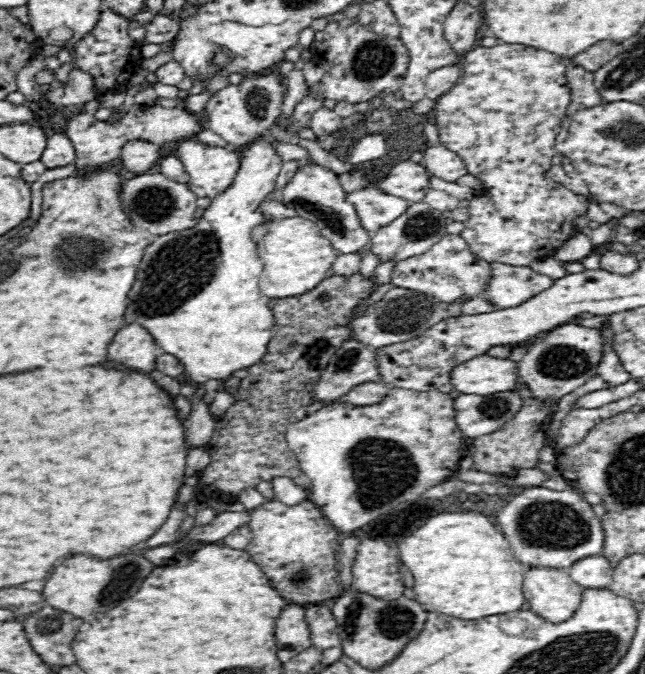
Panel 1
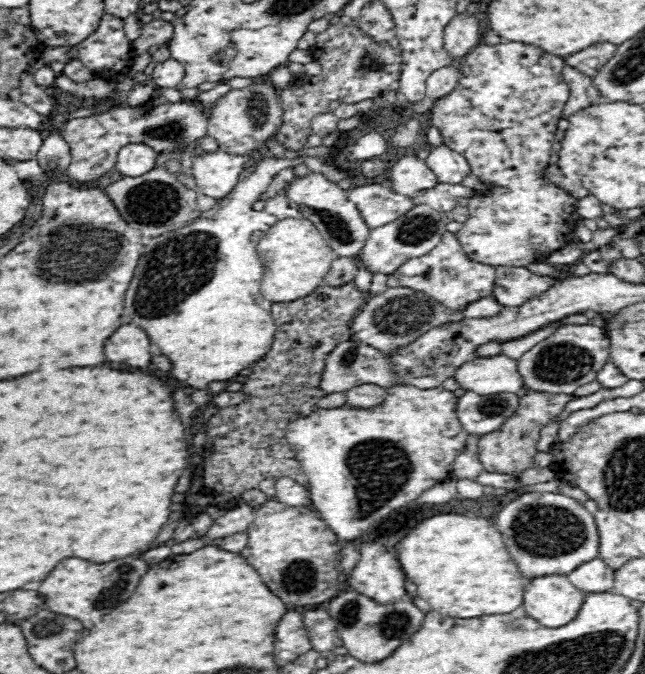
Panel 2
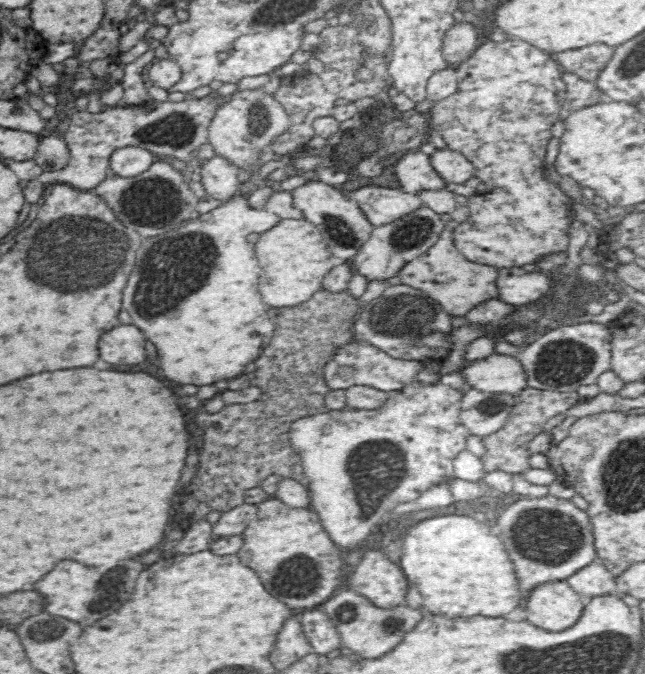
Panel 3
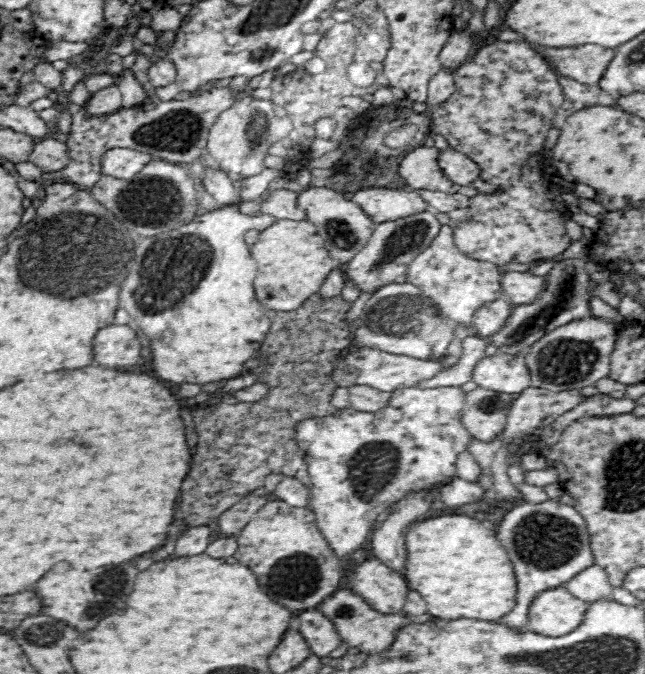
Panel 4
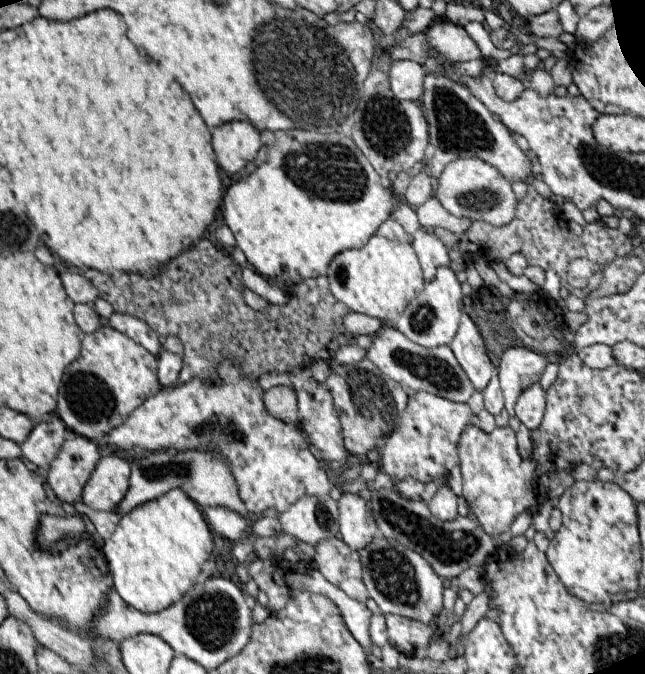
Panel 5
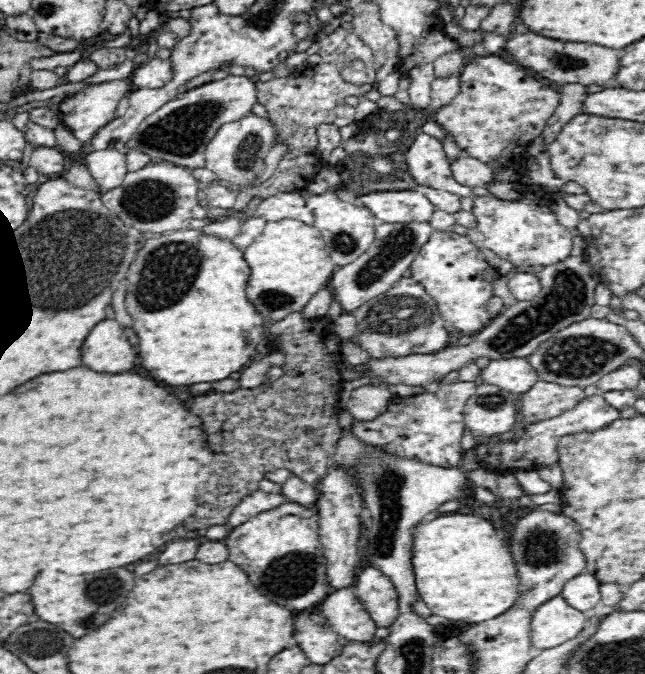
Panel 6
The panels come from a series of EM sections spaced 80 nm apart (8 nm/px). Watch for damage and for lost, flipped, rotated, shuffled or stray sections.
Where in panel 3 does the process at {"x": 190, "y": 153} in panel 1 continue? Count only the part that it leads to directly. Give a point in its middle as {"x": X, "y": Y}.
{"x": 220, "y": 179}

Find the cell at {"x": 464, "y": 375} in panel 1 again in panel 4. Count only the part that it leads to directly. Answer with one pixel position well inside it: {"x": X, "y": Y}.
{"x": 504, "y": 373}

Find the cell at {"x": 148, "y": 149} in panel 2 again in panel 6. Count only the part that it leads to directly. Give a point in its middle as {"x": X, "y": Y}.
{"x": 110, "y": 167}

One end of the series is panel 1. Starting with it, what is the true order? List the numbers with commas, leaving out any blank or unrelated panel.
1, 2, 3, 4, 5, 6

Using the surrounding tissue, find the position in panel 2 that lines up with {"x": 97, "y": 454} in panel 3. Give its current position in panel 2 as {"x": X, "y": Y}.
{"x": 97, "y": 454}

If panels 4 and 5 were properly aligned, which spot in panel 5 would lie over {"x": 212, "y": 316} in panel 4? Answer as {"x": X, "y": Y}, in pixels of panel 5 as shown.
{"x": 301, "y": 226}

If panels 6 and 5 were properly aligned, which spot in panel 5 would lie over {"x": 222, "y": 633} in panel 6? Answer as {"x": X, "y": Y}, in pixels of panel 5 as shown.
{"x": 10, "y": 353}

